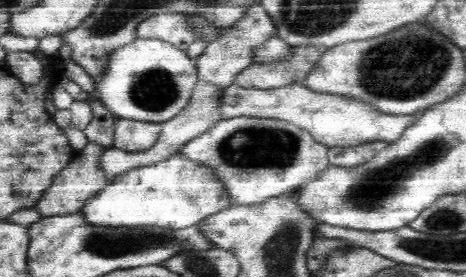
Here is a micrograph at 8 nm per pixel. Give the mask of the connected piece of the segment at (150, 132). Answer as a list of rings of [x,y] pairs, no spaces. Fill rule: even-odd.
[[[118,118],[113,133],[113,146],[126,152],[147,151],[155,145],[162,127],[162,123],[142,123]]]

